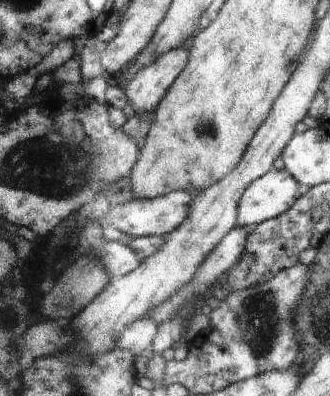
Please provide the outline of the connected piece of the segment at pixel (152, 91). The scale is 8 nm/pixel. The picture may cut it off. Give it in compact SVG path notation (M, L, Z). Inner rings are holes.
M187 47L173 49L161 55L151 67L137 73L125 92L137 114L153 113L160 108L177 77L185 71L189 55L191 51Z

